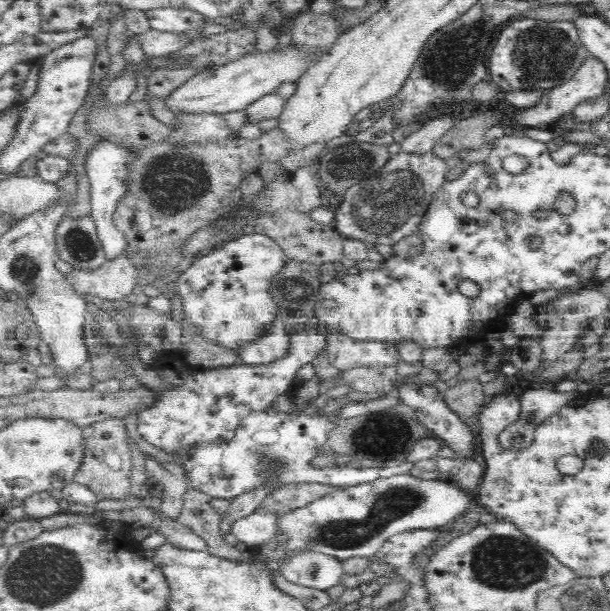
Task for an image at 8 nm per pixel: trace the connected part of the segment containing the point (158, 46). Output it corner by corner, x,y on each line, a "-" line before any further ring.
155,29
138,33
136,38
139,49
145,58
174,55
177,51
187,49
188,46
188,41
184,37

